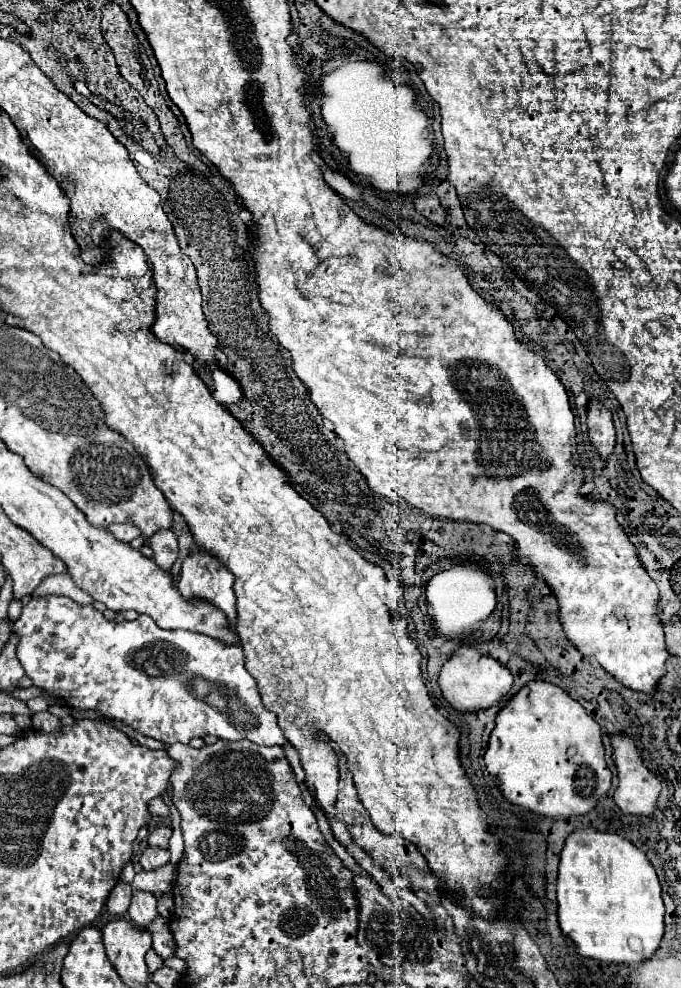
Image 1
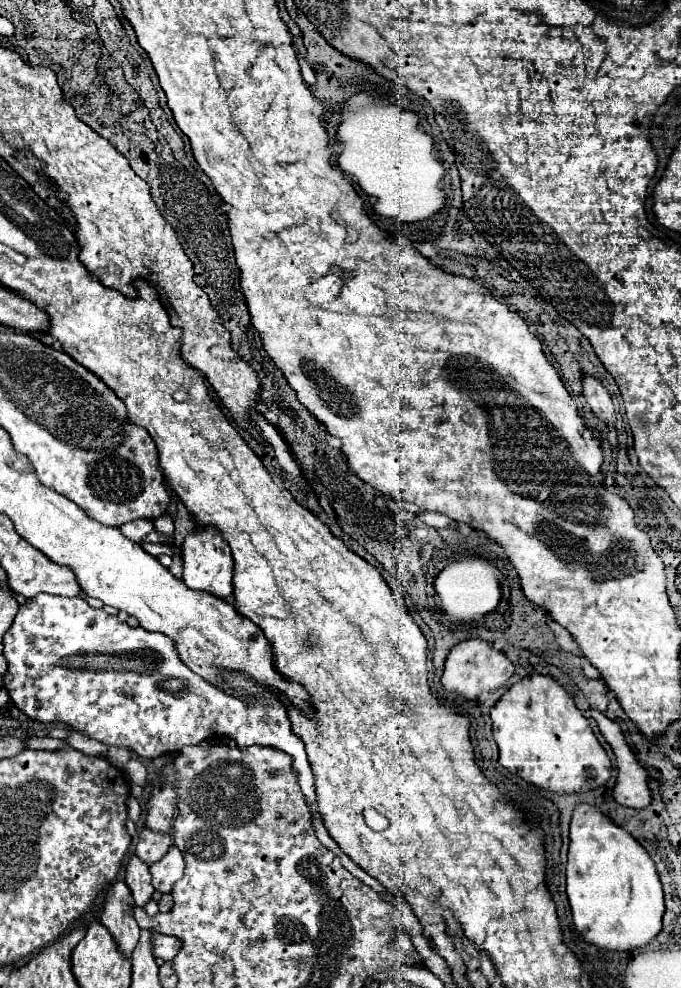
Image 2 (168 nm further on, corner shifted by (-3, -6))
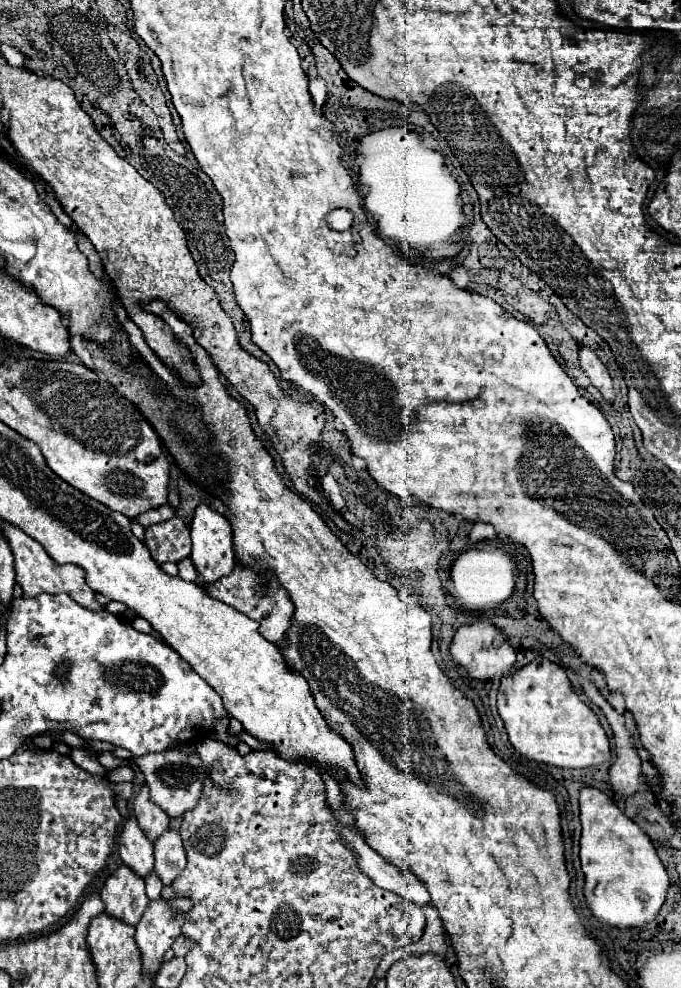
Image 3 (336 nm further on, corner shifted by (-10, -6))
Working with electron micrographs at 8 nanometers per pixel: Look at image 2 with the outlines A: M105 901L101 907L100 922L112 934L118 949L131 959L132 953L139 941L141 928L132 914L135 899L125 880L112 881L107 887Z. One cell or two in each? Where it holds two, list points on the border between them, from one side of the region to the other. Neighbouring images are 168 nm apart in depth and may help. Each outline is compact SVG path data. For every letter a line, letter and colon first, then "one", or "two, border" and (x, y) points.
A: one

